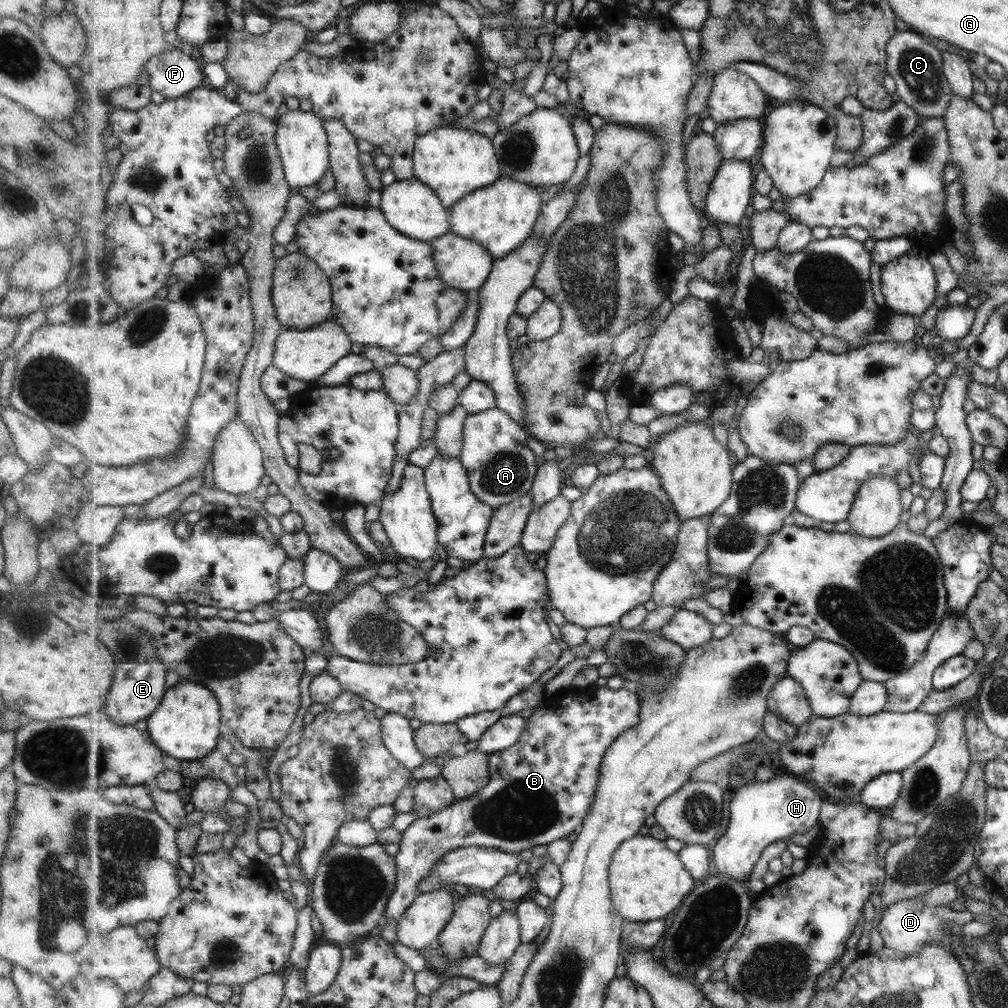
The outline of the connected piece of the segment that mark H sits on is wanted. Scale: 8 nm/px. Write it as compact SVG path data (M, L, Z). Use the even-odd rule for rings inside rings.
M778 774L770 781L749 781L744 782L731 795L730 803L730 824L725 837L718 840L714 851L714 864L718 873L733 877L739 880L747 879L753 872L753 866L761 858L761 852L779 840L789 841L789 836L795 834L807 834L813 830L820 821L820 812L825 797L821 797L811 784L797 778L795 775Z

